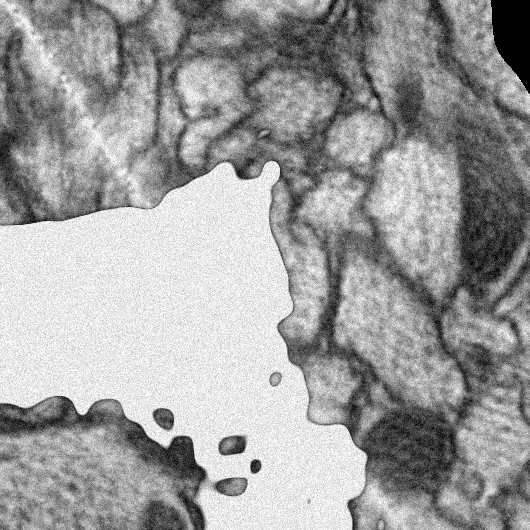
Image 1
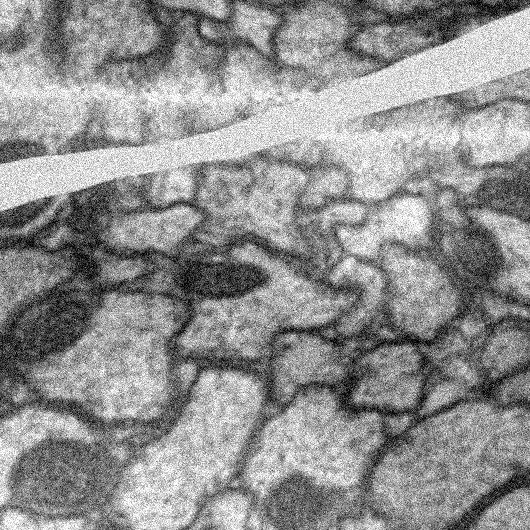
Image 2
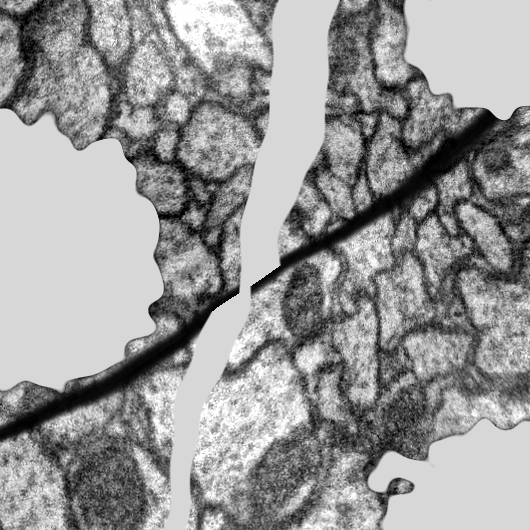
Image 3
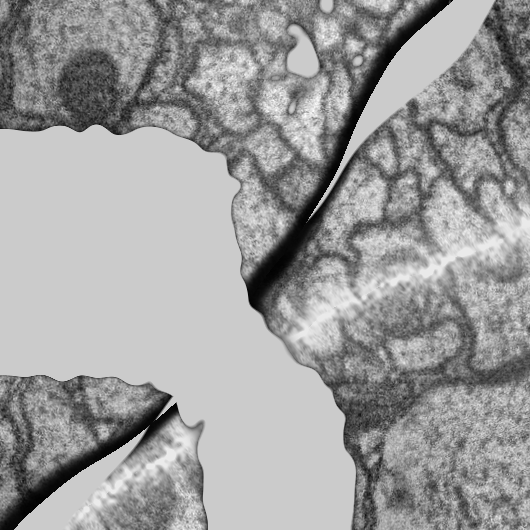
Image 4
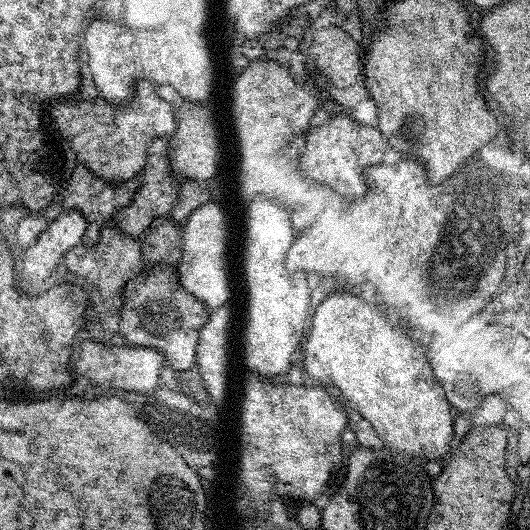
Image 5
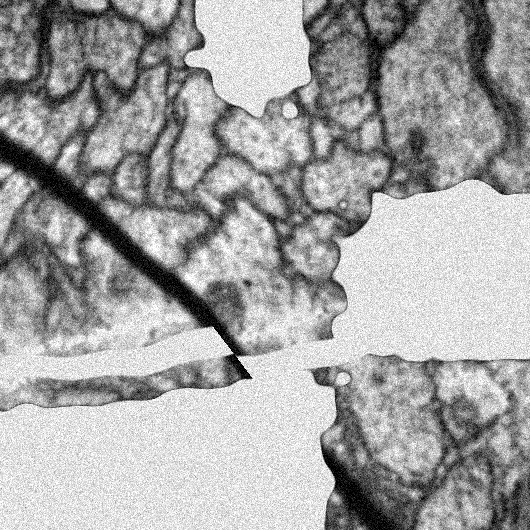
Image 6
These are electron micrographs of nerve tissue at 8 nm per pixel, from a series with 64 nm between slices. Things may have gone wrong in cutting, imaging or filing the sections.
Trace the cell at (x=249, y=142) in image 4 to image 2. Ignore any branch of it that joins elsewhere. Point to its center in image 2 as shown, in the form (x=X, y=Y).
(x=367, y=281)

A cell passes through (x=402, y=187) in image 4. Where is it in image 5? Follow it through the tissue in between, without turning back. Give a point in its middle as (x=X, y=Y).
(x=162, y=240)

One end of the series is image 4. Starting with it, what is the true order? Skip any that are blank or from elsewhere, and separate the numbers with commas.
4, 1, 5, 6, 3, 2

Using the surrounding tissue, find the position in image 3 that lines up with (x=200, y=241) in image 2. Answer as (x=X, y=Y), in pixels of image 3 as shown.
(x=345, y=314)

